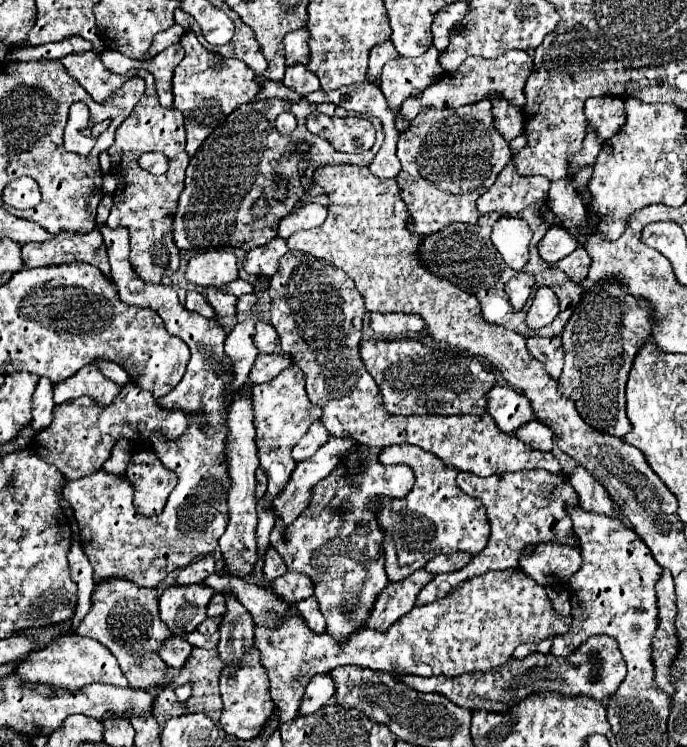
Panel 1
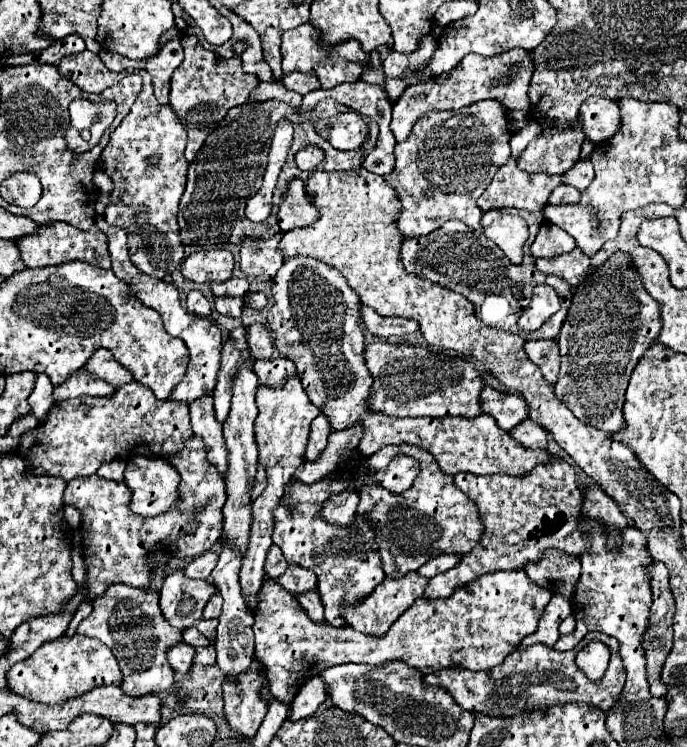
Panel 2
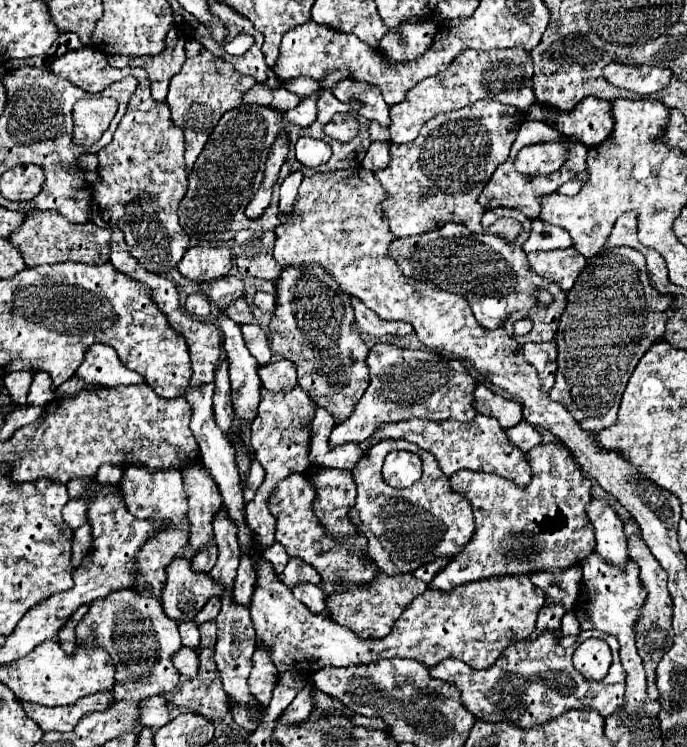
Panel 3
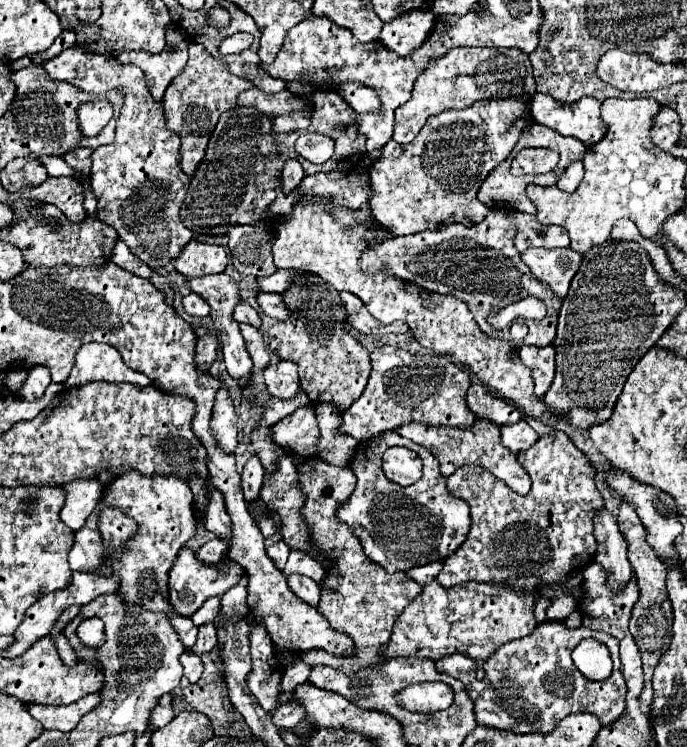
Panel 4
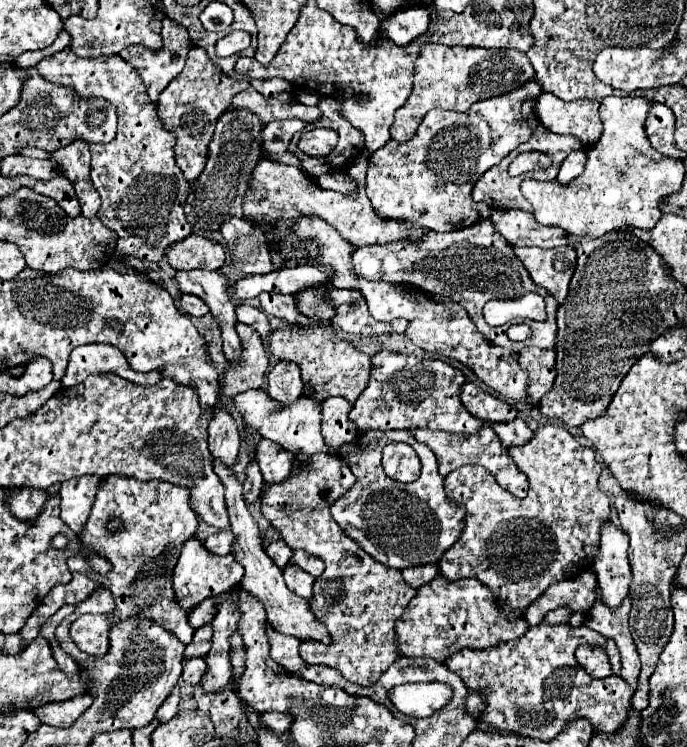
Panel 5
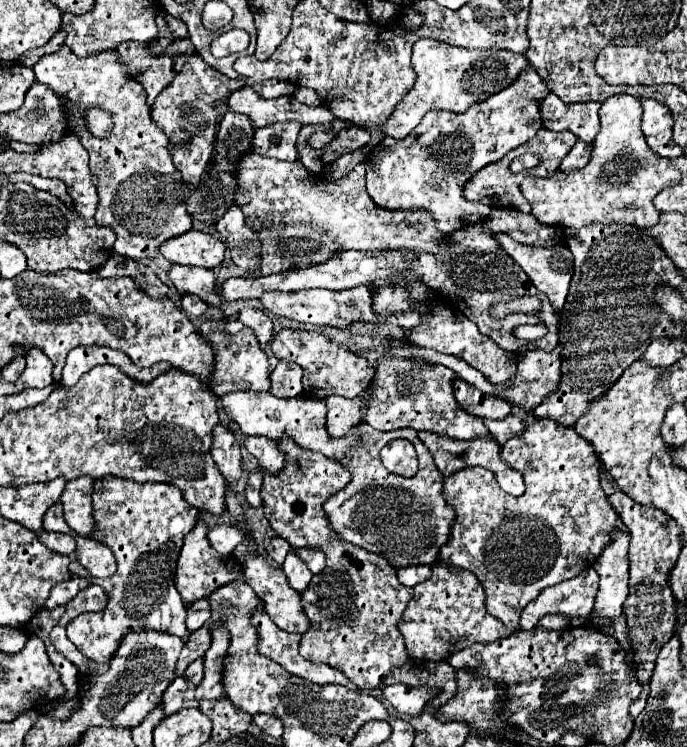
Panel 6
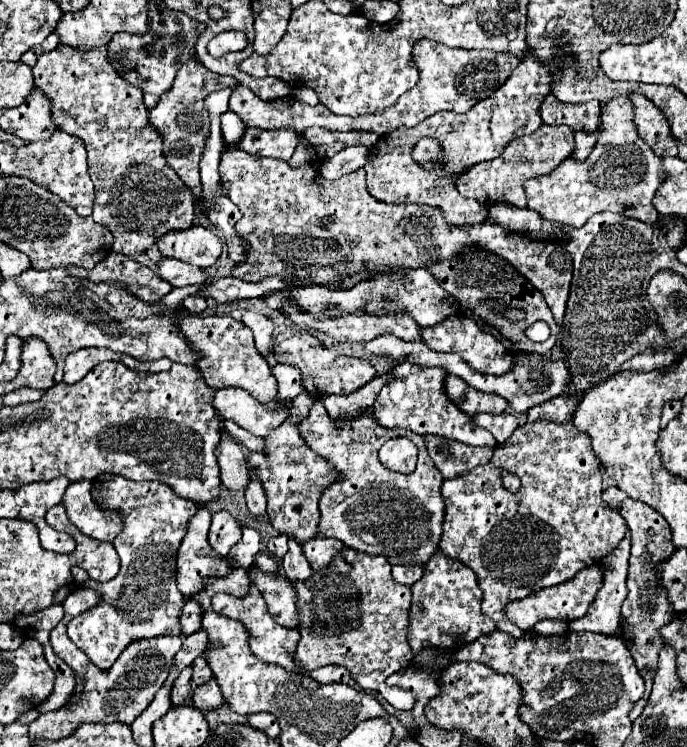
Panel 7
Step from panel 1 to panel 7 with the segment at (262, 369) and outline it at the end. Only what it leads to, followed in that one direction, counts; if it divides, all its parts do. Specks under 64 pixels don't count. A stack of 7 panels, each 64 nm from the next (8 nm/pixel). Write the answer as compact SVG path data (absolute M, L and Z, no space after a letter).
M276 364L272 368L274 378L278 380L278 398L286 404L290 404L300 392L304 392L302 386L302 374L296 366L288 366L288 364Z

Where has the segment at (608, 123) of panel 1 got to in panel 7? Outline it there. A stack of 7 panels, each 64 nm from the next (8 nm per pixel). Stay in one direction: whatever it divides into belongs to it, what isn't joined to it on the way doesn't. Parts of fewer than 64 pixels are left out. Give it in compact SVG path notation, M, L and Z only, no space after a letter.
M548 94L540 106L540 114L546 124L566 124L574 132L595 130L600 123L600 113L601 104L596 100L584 104L564 104L554 94Z

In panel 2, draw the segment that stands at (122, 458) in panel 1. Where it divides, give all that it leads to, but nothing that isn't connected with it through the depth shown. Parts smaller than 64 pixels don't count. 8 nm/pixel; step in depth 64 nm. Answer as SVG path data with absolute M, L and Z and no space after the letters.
M114 460L114 462L108 462L108 464L100 466L96 474L98 474L100 478L120 482L120 480L122 480L122 474L124 474L124 468L126 468L126 462L124 462L124 460Z

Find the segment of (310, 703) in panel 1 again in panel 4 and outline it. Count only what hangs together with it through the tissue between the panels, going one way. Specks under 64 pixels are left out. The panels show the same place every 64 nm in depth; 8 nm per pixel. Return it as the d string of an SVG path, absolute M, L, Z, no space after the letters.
M284 704L284 706L278 706L270 712L270 718L272 722L276 724L278 730L292 730L298 722L304 720L304 708L300 704Z

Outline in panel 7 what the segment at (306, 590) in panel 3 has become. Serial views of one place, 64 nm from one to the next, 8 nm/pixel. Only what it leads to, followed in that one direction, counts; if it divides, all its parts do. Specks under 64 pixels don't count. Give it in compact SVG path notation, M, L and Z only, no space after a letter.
M292 540L288 542L288 554L282 558L282 568L284 568L284 574L290 582L294 580L306 580L310 574L312 574L312 568L302 552L302 544L298 540Z

